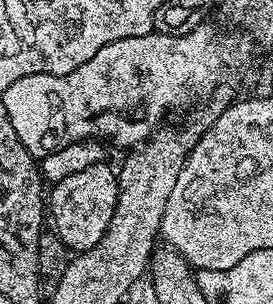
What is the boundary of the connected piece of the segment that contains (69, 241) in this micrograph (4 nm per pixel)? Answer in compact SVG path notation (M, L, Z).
M107 163L93 165L79 171L77 174L69 175L53 185L49 193L49 221L53 226L54 234L60 238L71 251L82 251L97 247L101 243L101 235L109 227L109 219L113 219L113 207L117 207L117 195L119 194L119 178L114 168L110 169Z

